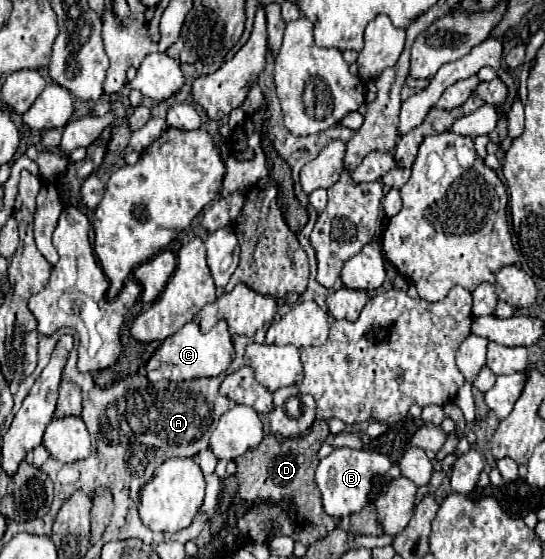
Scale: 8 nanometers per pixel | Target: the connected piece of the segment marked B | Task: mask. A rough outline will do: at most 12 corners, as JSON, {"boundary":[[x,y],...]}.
{"boundary":[[336,448],[316,468],[324,512],[338,520],[370,502],[392,462]]}

